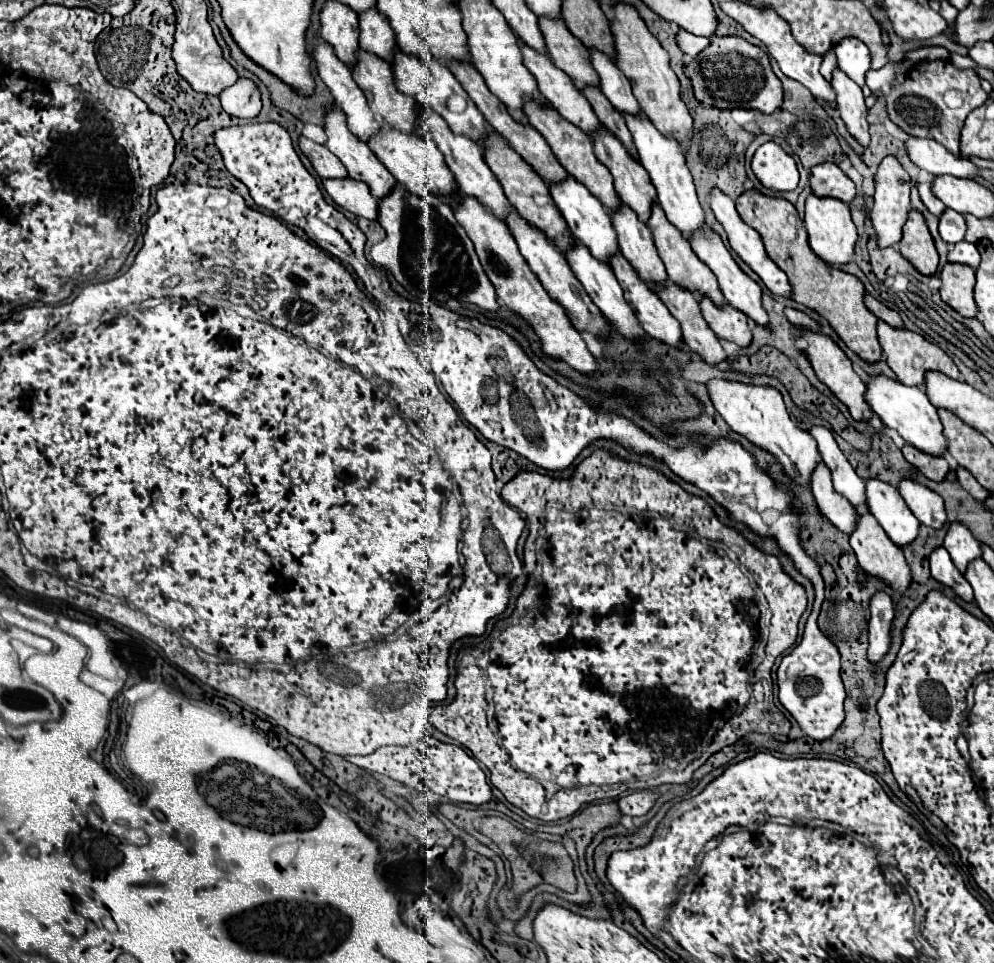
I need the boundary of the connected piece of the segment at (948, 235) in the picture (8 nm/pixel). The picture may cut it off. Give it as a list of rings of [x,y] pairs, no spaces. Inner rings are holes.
[[[945,210],[939,218],[939,236],[947,244],[957,244],[965,238],[965,218],[955,210]]]

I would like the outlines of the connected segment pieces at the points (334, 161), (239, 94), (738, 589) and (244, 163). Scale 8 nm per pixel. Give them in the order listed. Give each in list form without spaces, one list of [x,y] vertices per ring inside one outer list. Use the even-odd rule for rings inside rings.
[[[301,136],[299,138],[299,148],[301,152],[311,160],[313,168],[317,170],[317,174],[321,178],[345,178],[347,170],[343,166],[343,162],[325,146]]]
[[[241,78],[237,80],[231,88],[227,88],[221,96],[221,104],[223,104],[223,110],[231,116],[237,116],[237,118],[247,118],[247,120],[253,120],[255,116],[259,116],[261,112],[261,98],[259,98],[259,90],[257,86],[247,80],[247,78]]]
[[[607,450],[593,452],[587,460],[583,460],[577,466],[575,474],[567,480],[543,476],[537,472],[519,472],[511,482],[503,486],[501,496],[519,512],[531,516],[531,526],[537,530],[535,536],[539,542],[539,558],[541,558],[539,562],[543,568],[543,582],[541,582],[541,588],[526,585],[524,589],[528,590],[522,591],[517,598],[514,612],[507,622],[503,622],[505,630],[501,630],[500,634],[499,628],[495,627],[493,636],[489,637],[489,639],[495,638],[489,644],[489,650],[477,652],[477,666],[483,666],[479,670],[489,678],[493,688],[493,706],[491,702],[483,702],[483,682],[477,682],[475,686],[471,686],[471,660],[475,660],[475,652],[471,650],[469,654],[465,656],[461,654],[459,658],[461,660],[459,674],[455,680],[457,698],[451,704],[439,704],[431,708],[429,718],[439,732],[447,734],[449,738],[457,740],[461,746],[469,748],[473,756],[487,766],[487,770],[491,772],[491,784],[497,790],[501,790],[503,796],[513,806],[521,808],[531,818],[553,822],[559,818],[573,816],[579,810],[579,806],[589,804],[595,798],[597,800],[617,798],[625,790],[655,788],[661,784],[685,784],[691,780],[693,772],[707,762],[711,754],[739,742],[749,732],[783,734],[783,736],[789,734],[789,728],[791,728],[789,720],[773,704],[771,666],[783,650],[795,644],[797,622],[807,608],[807,596],[803,586],[793,582],[781,570],[781,564],[775,556],[767,556],[759,552],[747,540],[743,540],[735,530],[723,526],[702,498],[689,496],[679,486],[675,486],[669,478],[665,478],[661,472],[649,470],[641,464],[619,460],[611,456]],[[757,603],[761,611],[762,623],[766,624],[762,628],[764,636],[749,634],[757,630],[753,628],[759,618]],[[547,780],[565,790],[547,790],[543,786],[543,782]],[[585,786],[595,786],[595,790],[571,790],[571,788],[585,788]]]
[[[251,122],[251,124],[245,124],[245,126],[221,128],[221,130],[215,132],[215,146],[223,154],[227,170],[249,188],[249,192],[251,192],[257,206],[261,206],[265,210],[271,210],[281,220],[303,228],[309,236],[313,236],[311,226],[309,226],[309,218],[319,218],[323,224],[335,228],[343,236],[343,240],[349,244],[351,254],[339,250],[337,246],[333,246],[333,244],[329,244],[325,240],[315,240],[315,242],[323,250],[327,250],[329,254],[339,258],[341,262],[347,262],[349,266],[353,266],[353,270],[363,280],[367,290],[371,294],[375,294],[373,292],[375,288],[371,286],[371,280],[369,280],[369,274],[367,274],[369,264],[367,264],[367,260],[363,256],[365,236],[339,210],[335,210],[331,204],[327,204],[323,194],[319,194],[317,180],[303,166],[295,146],[293,146],[293,140],[291,140],[291,136],[289,136],[289,132],[285,128],[281,128],[275,122]]]

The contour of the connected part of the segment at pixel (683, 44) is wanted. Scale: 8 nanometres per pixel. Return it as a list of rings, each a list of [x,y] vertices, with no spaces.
[[[679,30],[675,34],[675,42],[677,46],[689,54],[689,56],[697,56],[705,46],[709,46],[709,38],[703,38],[703,36],[695,36],[695,34],[689,34],[685,30]]]

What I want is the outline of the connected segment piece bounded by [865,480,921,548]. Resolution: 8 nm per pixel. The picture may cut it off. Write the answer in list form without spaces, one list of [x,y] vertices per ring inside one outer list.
[[[867,480],[865,486],[869,512],[881,524],[885,534],[901,548],[911,544],[917,538],[921,524],[915,520],[901,494],[881,480]]]

